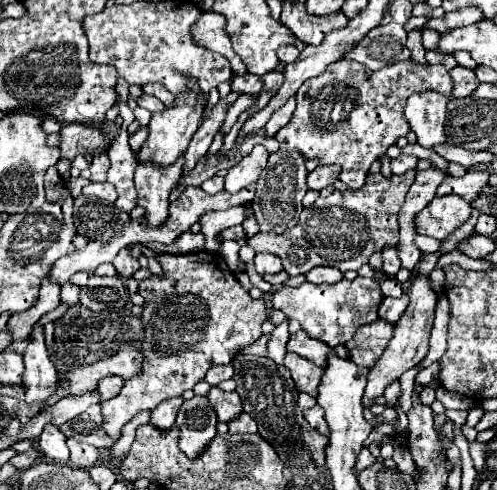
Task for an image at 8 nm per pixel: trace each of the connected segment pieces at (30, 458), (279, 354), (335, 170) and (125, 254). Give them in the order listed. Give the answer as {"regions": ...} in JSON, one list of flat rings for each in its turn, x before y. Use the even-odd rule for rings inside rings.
{"regions":[[[31,449,31,451,27,451,27,453,19,453,19,455,15,455,15,457,11,459,11,463,13,463,19,471,23,471,23,469,31,467,37,459,39,459,39,451,37,451,37,449]],[[283,321,281,325,275,327,269,343,267,343,267,357,273,359,273,363,277,365,283,365,283,357,287,353,285,345,287,345,287,339,289,339,289,331,287,331,287,321]],[[319,165,307,175,307,187,313,191,321,191,327,185,333,185,339,179,339,167,335,165]],[[129,247,121,249,119,255,113,259,113,265,115,265,119,277,133,277,133,273,139,269,139,261,133,259,133,257,129,255,129,251,131,251]]]}

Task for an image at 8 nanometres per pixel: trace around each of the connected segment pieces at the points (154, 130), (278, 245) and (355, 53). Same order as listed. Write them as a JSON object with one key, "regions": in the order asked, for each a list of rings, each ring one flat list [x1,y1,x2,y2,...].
{"regions":[[[187,79,187,91,175,95,173,105,167,107,165,111,153,113,153,117,149,121,149,137,147,137,145,145,141,147,137,159,151,161,159,167,167,167,167,165,175,163,175,159,183,151,187,151,187,145,201,123,201,115,203,115,205,107,207,107,207,95,203,95,203,91,199,91,199,85,195,83,195,79]],[[415,171,393,175,391,179,381,173,367,175,365,185,359,189,333,191,329,197,319,197,311,207,303,209,297,227,279,235,273,231,257,233,247,239,255,251,269,251,281,257,283,269,289,275,305,275,313,267,337,267,341,273,359,271,375,251,395,247,399,241,399,211,409,187,415,181]],[[387,23,371,29,365,39,345,53,347,59,363,63,369,71,377,71,385,67,387,63,399,63,411,59,407,47,405,47,405,35,401,23]]]}

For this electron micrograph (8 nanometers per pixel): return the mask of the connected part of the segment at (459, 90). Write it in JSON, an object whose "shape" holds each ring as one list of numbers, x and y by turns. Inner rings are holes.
{"shape":[[455,67,449,75,453,79,453,91,451,91,453,97,469,97,479,85,479,81,475,77,475,71,471,71,471,69]]}

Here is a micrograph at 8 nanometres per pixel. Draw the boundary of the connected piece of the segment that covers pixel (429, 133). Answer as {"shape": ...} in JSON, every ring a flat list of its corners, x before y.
{"shape":[[421,91,407,99,405,117,421,147,431,149,433,145,445,141,443,125,447,101,449,99,445,95,439,95,435,91]]}

